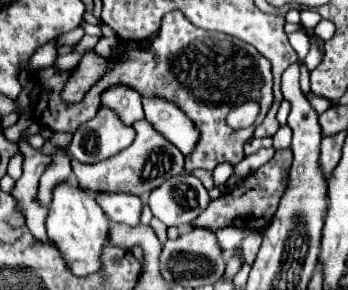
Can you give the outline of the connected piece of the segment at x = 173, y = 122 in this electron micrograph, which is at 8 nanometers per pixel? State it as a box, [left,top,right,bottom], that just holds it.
[143,100,199,156]

